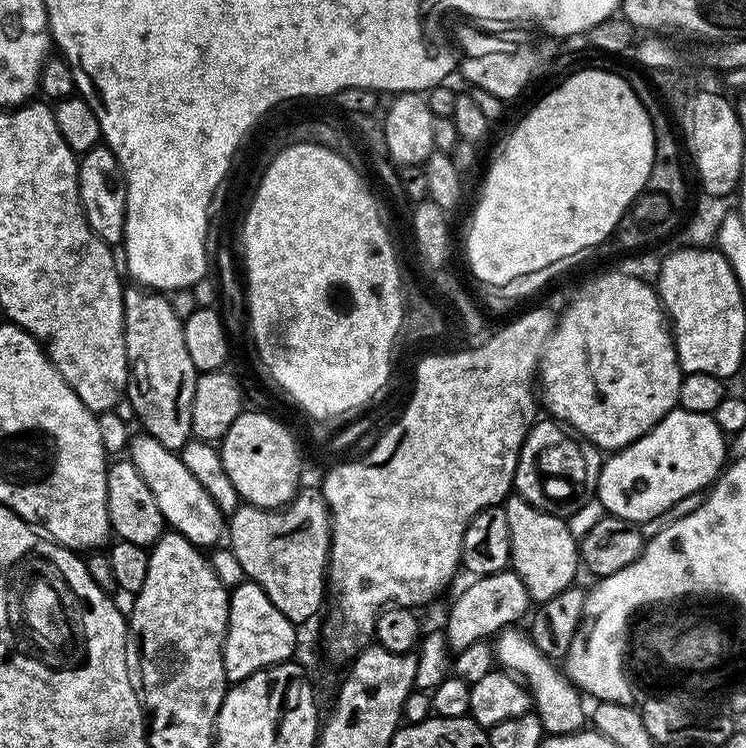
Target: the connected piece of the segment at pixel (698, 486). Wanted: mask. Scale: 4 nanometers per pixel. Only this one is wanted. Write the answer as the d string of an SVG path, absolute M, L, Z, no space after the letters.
M677 406L667 412L645 436L611 453L601 463L595 495L600 496L600 504L607 515L643 522L670 510L670 506L674 506L674 502L682 502L682 498L703 493L725 467L724 452L726 456L725 433L720 431L720 427L712 421L711 416L694 414Z

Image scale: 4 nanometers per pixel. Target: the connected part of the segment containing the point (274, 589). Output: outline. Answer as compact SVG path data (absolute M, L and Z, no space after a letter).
M305 487L297 492L296 497L290 503L285 504L283 508L259 508L253 504L241 503L240 507L232 511L232 515L226 520L226 544L232 549L234 558L238 558L239 564L242 566L245 577L253 580L258 586L262 586L262 590L266 590L266 598L270 598L270 602L274 602L274 606L278 606L278 610L282 610L282 614L286 614L286 618L290 623L297 626L303 626L307 620L312 620L320 612L320 607L324 604L324 592L326 596L326 577L328 575L328 555L330 554L330 546L332 545L332 516L328 512L328 503L324 501L323 491Z

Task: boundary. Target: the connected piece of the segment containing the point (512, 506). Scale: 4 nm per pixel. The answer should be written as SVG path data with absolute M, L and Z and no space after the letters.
M515 494L509 495L502 507L506 510L506 523L510 525L510 568L522 578L529 601L543 602L573 587L575 580L572 579L581 563L578 536L568 529L569 521L563 516L538 510Z

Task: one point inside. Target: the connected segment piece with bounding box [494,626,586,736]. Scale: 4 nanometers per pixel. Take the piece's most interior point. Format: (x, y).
(559, 704)

